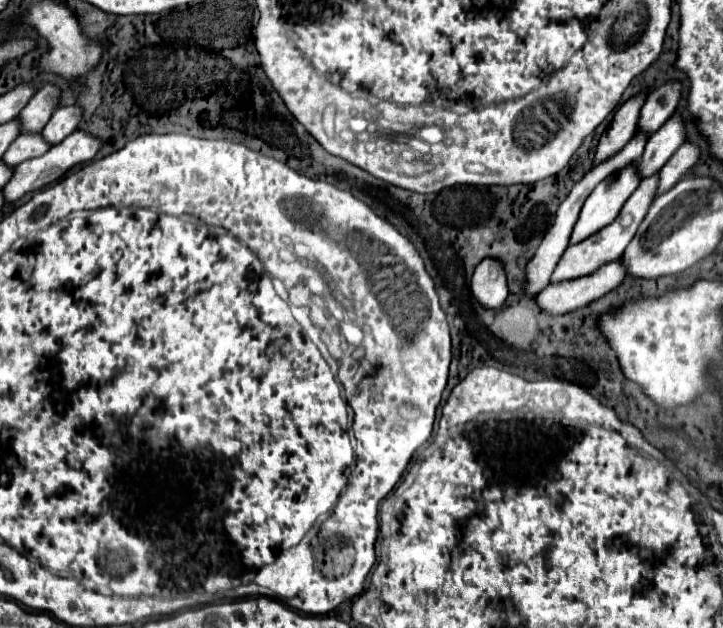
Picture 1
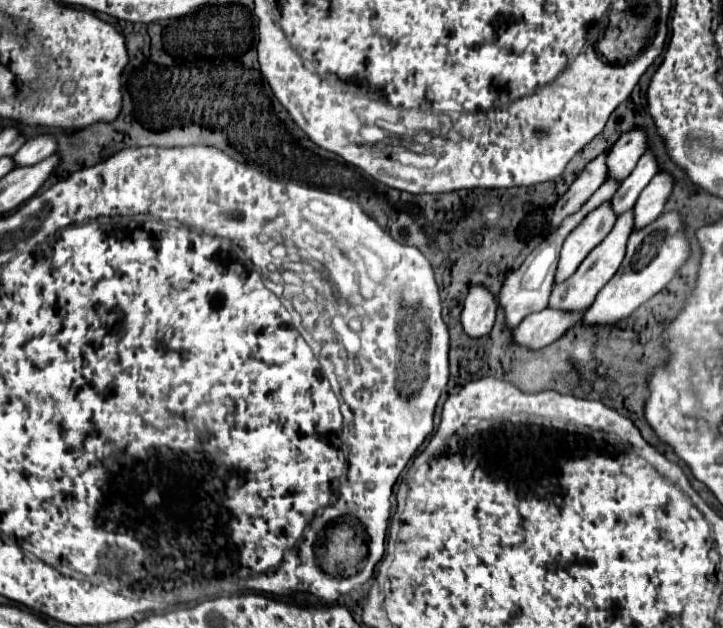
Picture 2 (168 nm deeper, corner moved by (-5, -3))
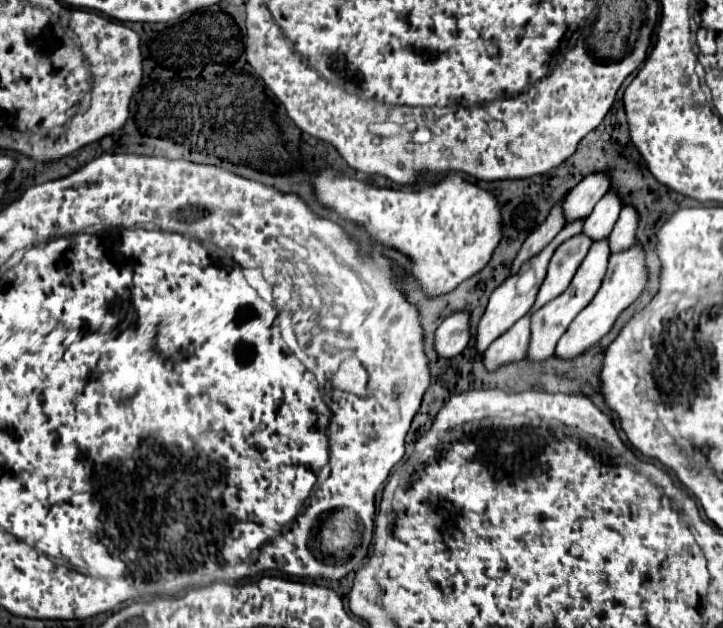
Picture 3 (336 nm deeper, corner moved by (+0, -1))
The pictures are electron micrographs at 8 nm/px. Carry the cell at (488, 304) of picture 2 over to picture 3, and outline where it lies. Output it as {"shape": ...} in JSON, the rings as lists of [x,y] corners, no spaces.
{"shape":[[[453,313],[435,331],[435,353],[439,359],[459,355],[469,343],[469,313]]]}

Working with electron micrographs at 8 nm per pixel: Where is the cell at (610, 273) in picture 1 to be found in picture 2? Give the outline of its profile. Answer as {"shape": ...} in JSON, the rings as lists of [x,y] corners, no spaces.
{"shape":[[[546,307],[544,311],[538,311],[538,315],[528,315],[514,329],[514,341],[528,349],[546,347],[554,343],[558,337],[562,337],[568,329],[582,323],[584,315],[586,311],[570,315],[570,311],[558,311],[554,307]]]}

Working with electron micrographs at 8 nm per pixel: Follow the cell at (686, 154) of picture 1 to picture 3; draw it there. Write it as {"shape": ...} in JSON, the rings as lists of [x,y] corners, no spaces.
{"shape":[[[623,207],[609,239],[611,253],[621,253],[635,243],[635,229],[637,229],[637,211],[633,207]]]}

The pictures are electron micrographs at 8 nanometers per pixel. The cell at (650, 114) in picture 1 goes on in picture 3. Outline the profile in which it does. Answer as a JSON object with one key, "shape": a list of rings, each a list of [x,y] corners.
{"shape":[[[603,173],[587,175],[577,187],[573,187],[567,193],[567,197],[561,203],[565,223],[585,219],[593,211],[595,203],[607,193],[607,189],[609,189],[609,179]]]}

